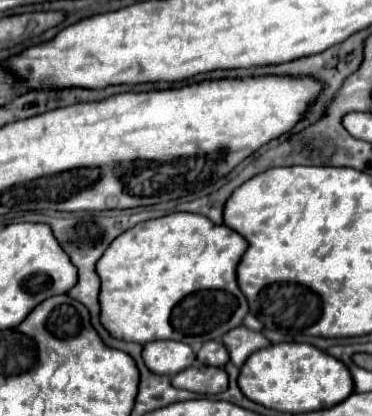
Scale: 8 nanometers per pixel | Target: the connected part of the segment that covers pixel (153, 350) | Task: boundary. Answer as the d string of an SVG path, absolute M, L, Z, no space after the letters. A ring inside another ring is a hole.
M149 341L143 345L143 361L149 371L173 377L195 363L195 353L187 343Z

